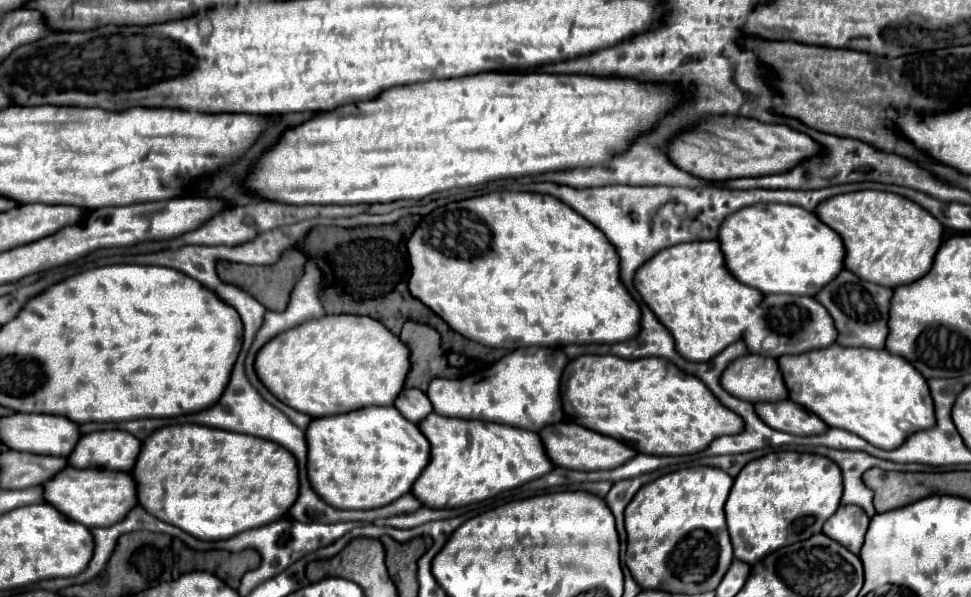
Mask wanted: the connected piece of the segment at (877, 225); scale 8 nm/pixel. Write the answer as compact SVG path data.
M856 191L848 195L836 195L830 197L820 209L816 209L816 215L834 231L838 231L846 245L846 269L852 269L858 277L864 277L866 281L884 285L884 287L900 287L908 285L920 277L924 277L934 263L934 255L938 253L942 245L944 225L924 207L918 203L896 195L896 193L884 193L884 191Z

